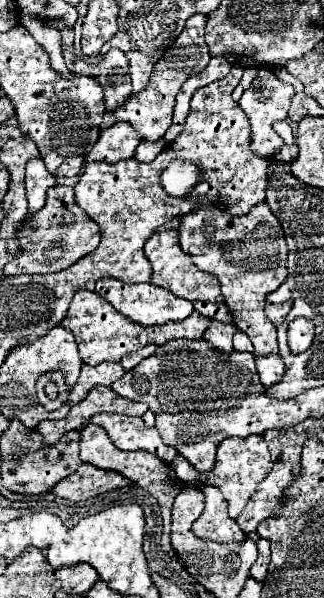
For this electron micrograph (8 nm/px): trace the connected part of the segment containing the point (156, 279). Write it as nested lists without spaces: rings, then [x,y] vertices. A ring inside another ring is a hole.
[[[157,231],[147,243],[145,243],[145,257],[149,259],[151,267],[153,267],[153,275],[151,275],[151,283],[157,287],[163,287],[171,293],[175,293],[181,299],[187,301],[211,301],[211,303],[223,303],[223,295],[219,289],[219,279],[215,275],[203,273],[201,269],[197,269],[197,265],[191,261],[191,257],[181,251],[179,247],[179,235],[177,231]]]

